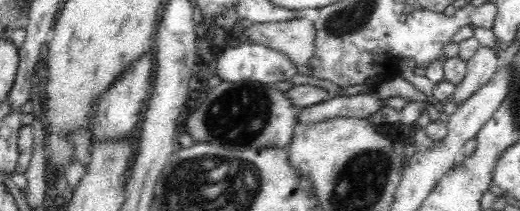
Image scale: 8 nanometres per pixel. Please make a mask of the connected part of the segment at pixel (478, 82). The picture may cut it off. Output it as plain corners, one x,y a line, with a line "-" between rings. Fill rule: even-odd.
480,46
466,61
466,74
458,84
454,85
454,92
450,99
456,106
461,105
482,88
498,68
498,57
494,49

